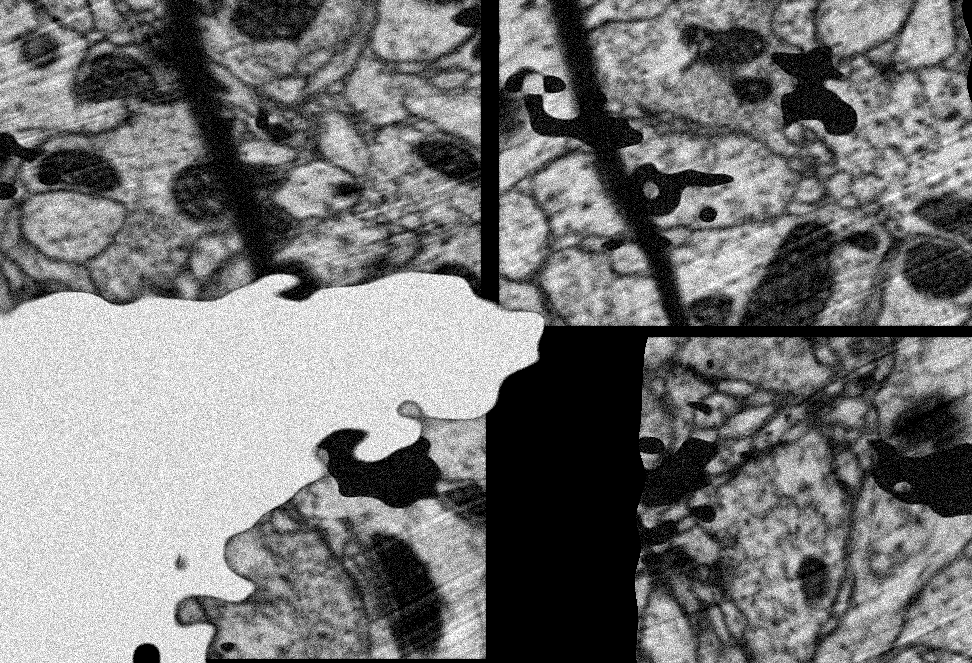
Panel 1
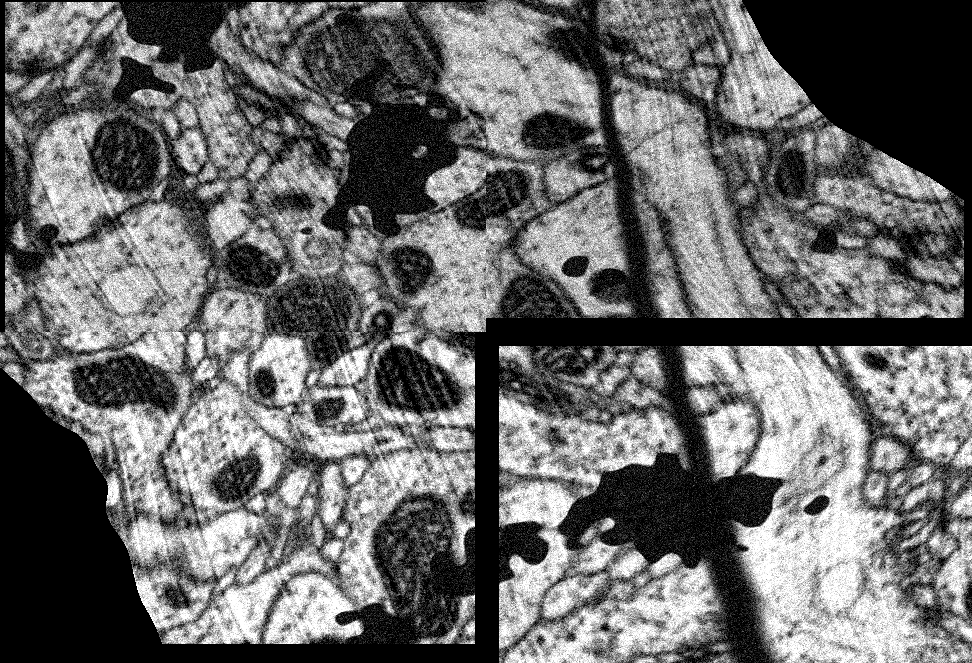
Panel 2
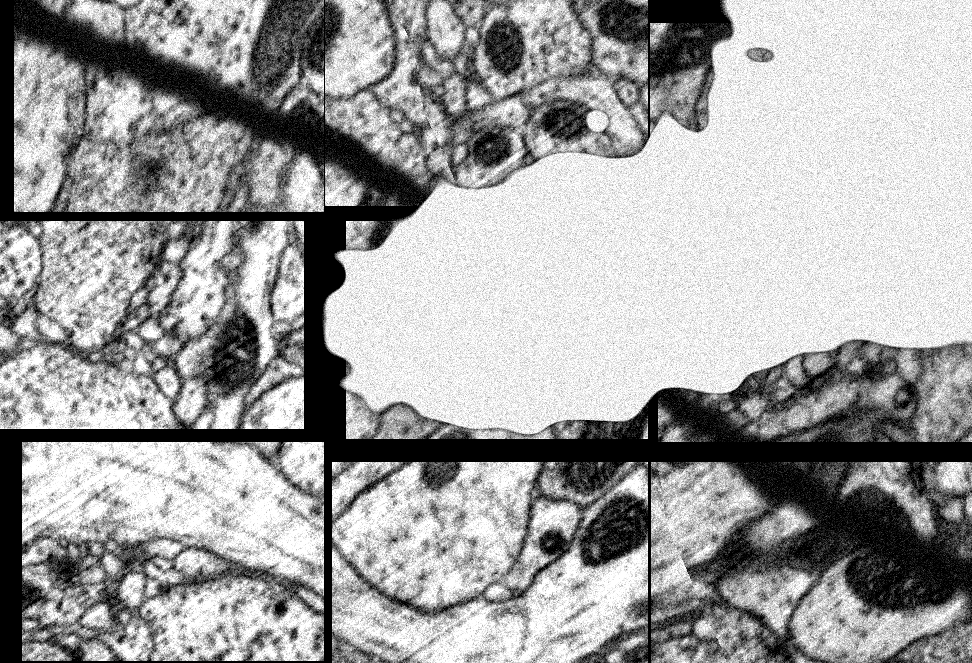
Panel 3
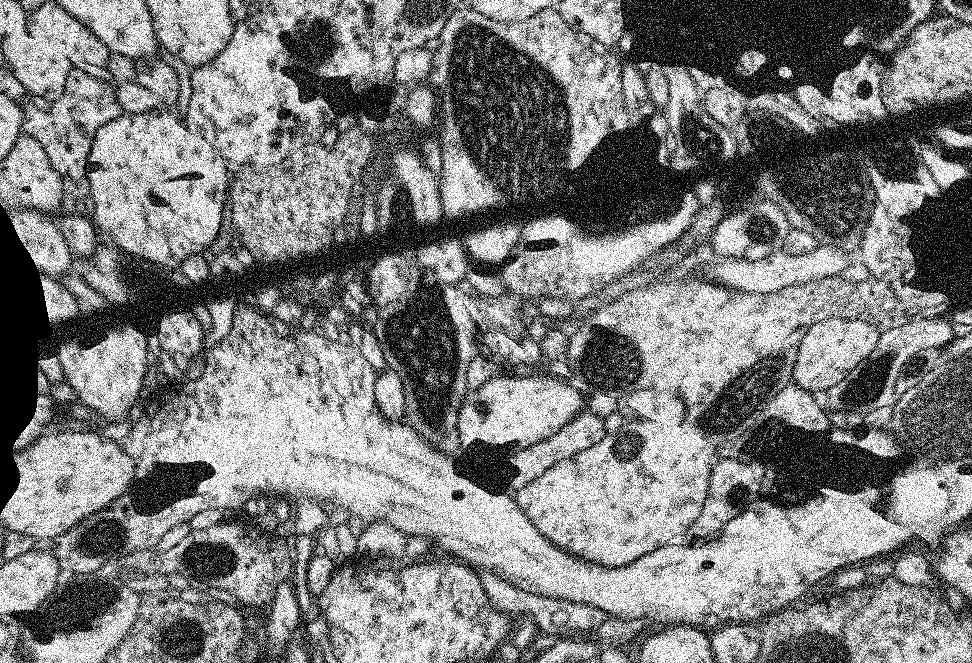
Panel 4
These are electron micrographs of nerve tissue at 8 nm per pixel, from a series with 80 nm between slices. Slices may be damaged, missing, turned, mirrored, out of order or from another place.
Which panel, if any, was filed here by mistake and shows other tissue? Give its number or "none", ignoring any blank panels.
none

